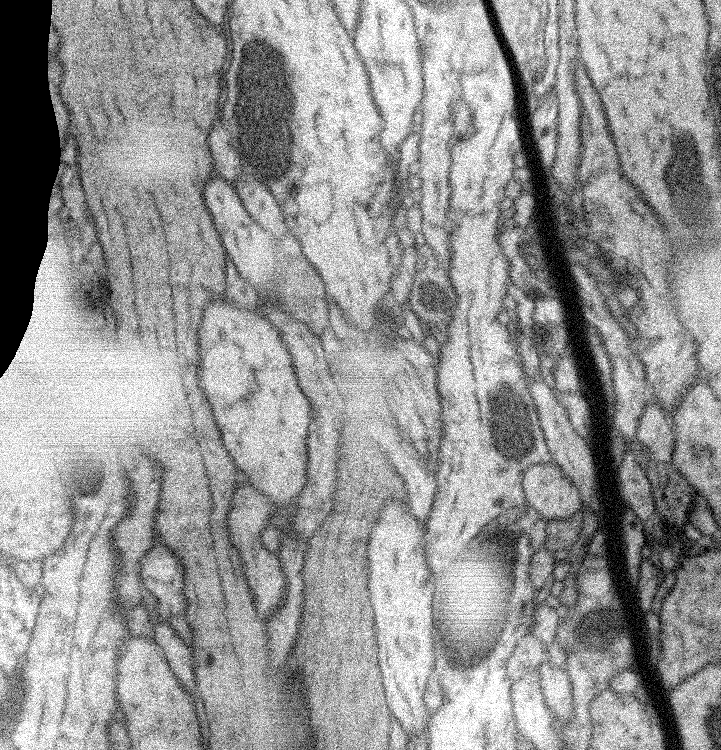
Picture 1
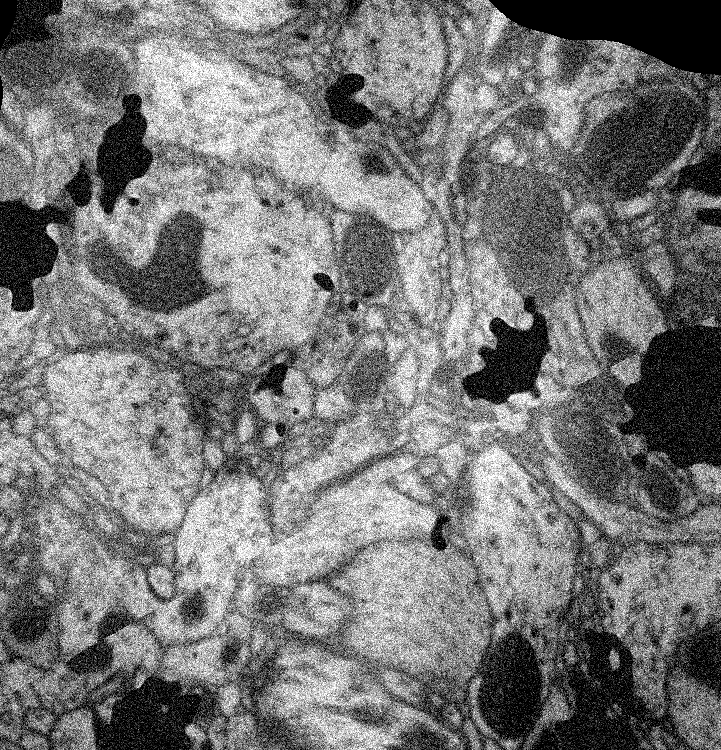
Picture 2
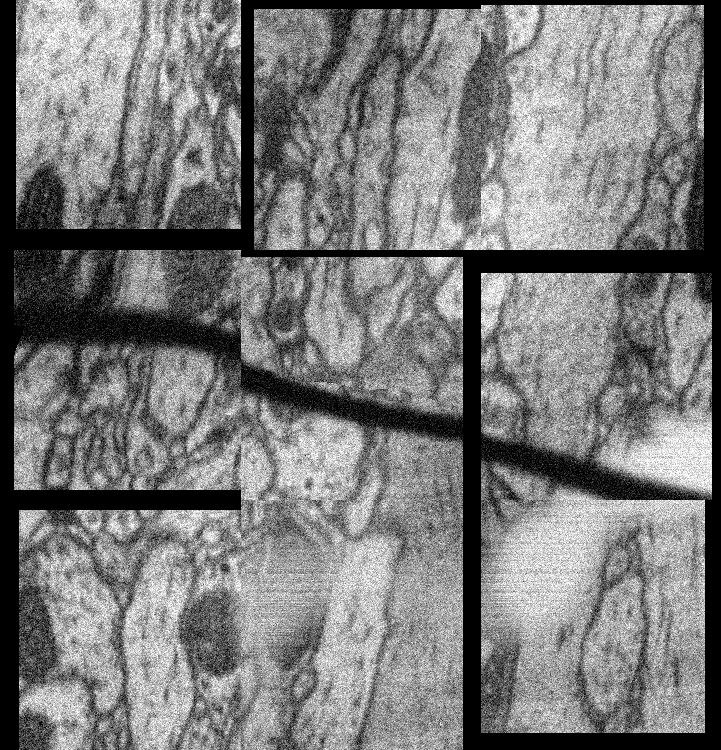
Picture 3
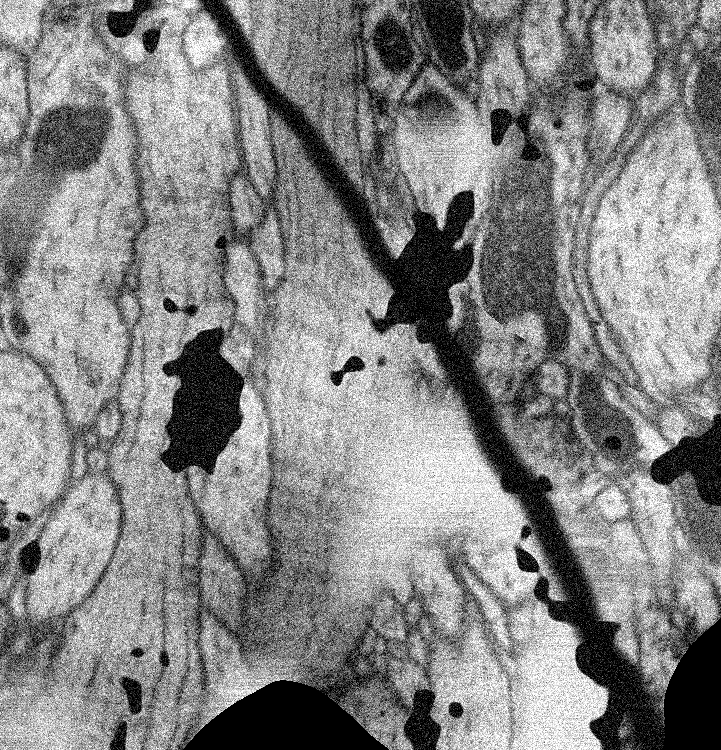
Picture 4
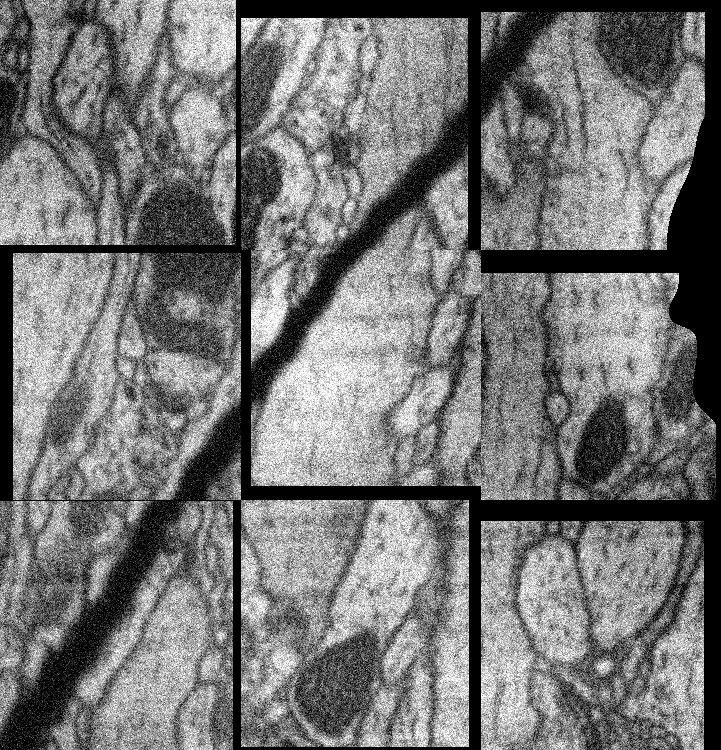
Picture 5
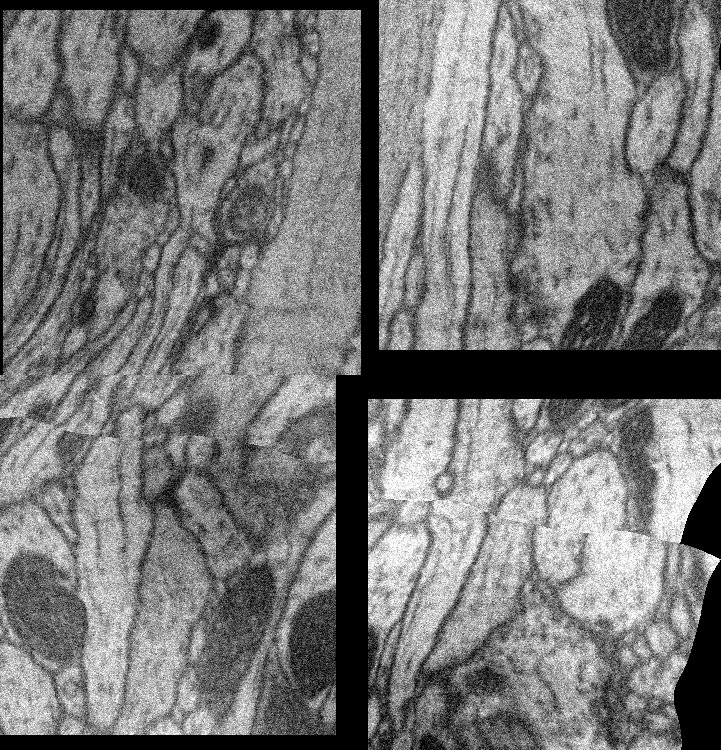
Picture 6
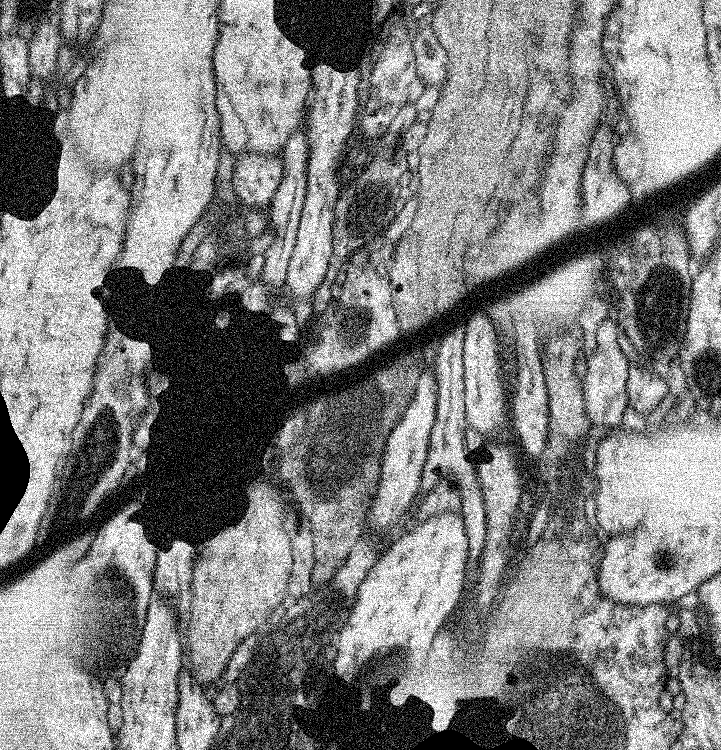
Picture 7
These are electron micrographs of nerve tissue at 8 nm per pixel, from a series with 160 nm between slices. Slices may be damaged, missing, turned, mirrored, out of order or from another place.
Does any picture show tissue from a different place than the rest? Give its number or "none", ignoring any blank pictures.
2

